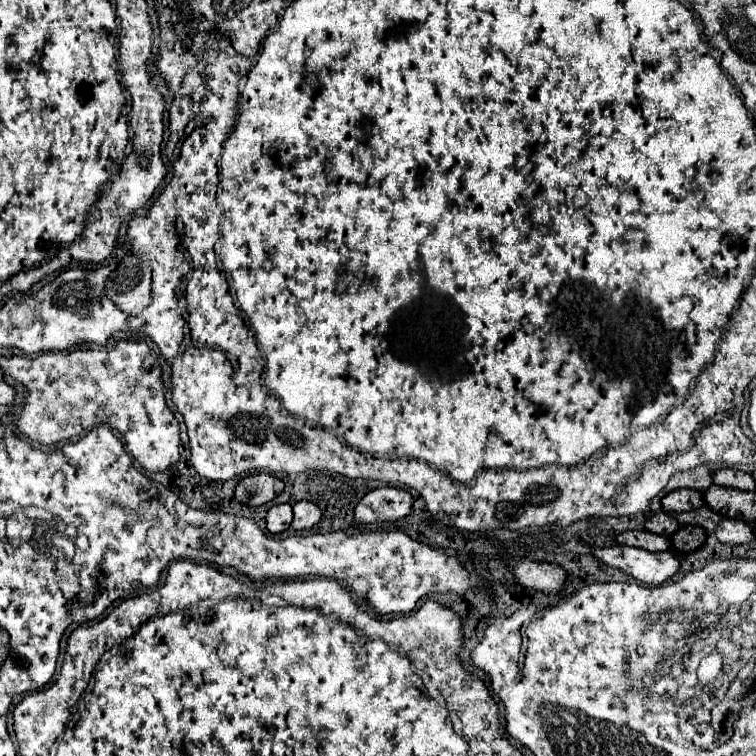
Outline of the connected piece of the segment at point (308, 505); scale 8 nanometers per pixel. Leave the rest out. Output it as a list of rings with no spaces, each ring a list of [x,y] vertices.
[[[298,502],[294,504],[294,522],[292,522],[292,528],[294,530],[306,530],[306,528],[312,528],[314,524],[318,524],[322,518],[322,512],[316,504],[312,502]]]

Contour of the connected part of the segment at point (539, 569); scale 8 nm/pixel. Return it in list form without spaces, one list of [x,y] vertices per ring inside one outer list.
[[[524,560],[514,568],[514,576],[518,584],[526,588],[540,590],[544,594],[558,594],[566,584],[566,570],[562,570],[558,564],[540,564]]]

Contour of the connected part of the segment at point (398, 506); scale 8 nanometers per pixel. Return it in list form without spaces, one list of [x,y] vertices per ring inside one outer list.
[[[392,486],[370,490],[356,506],[354,520],[360,524],[400,520],[412,512],[412,494]]]

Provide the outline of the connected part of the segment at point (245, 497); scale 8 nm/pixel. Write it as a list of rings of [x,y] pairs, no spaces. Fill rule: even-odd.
[[[252,474],[238,482],[236,500],[248,506],[262,506],[272,502],[284,490],[284,482],[270,474]]]

